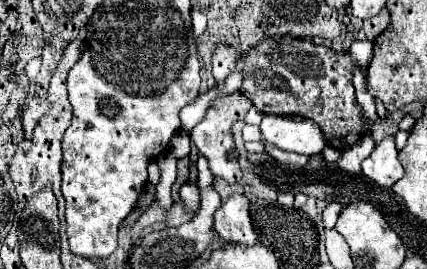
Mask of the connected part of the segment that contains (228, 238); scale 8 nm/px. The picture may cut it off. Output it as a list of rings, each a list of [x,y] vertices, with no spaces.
[[[232,194],[214,214],[214,232],[228,244],[254,246],[258,234],[250,218],[250,202],[244,194]]]

